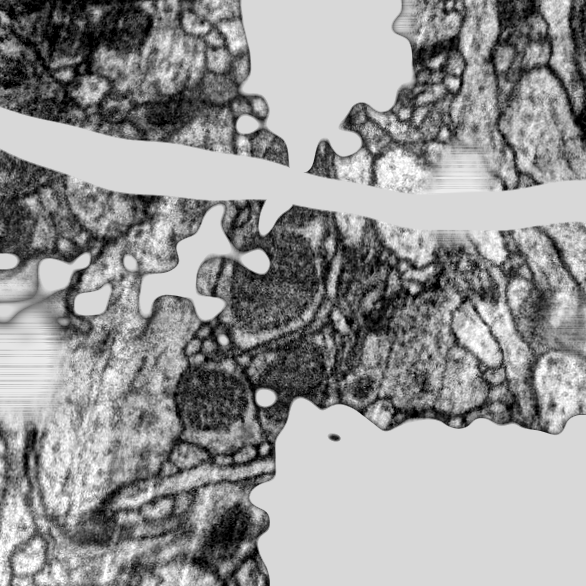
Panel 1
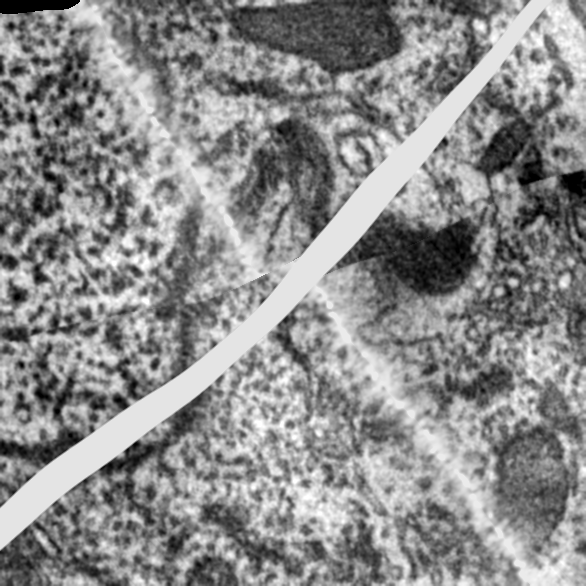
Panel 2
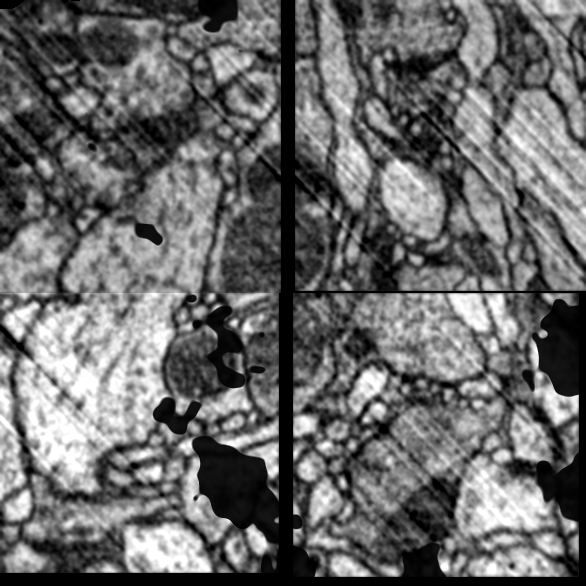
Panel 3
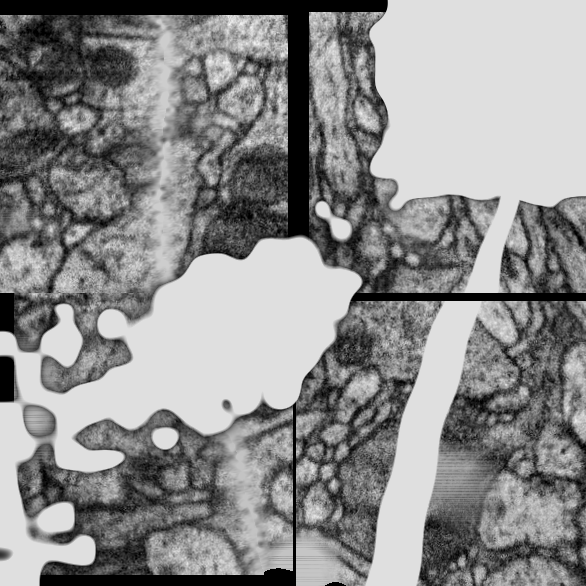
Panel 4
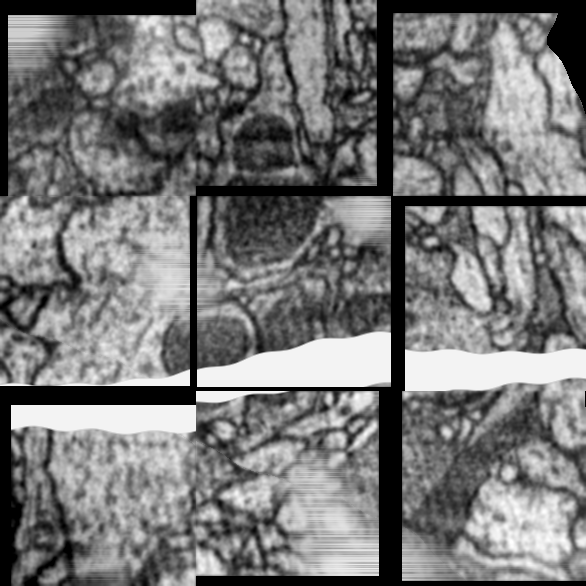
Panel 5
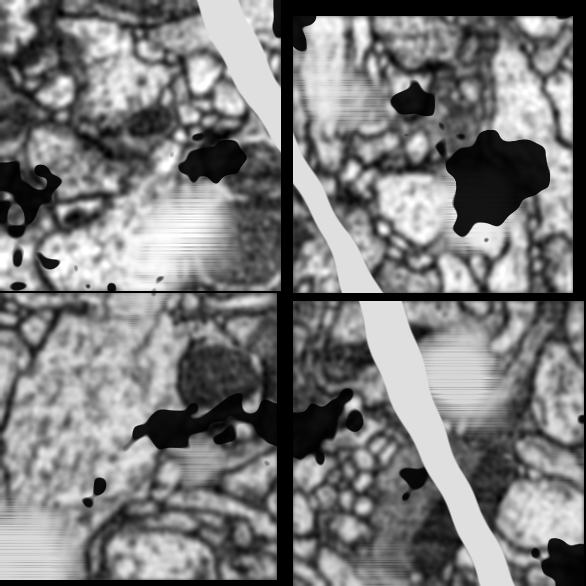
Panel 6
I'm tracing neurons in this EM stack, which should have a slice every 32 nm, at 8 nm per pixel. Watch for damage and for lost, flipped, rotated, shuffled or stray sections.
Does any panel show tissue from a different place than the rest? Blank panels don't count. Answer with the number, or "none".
2

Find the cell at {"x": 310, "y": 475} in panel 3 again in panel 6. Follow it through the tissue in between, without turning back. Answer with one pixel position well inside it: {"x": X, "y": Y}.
{"x": 327, "y": 495}

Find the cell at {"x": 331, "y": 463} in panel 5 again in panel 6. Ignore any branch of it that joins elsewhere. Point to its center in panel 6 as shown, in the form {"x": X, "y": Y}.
{"x": 364, "y": 479}

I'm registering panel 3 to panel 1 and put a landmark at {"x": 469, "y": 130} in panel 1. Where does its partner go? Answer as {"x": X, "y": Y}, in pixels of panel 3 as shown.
{"x": 469, "y": 146}

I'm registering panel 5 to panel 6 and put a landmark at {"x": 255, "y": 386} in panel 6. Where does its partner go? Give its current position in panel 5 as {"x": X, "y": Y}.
{"x": 252, "y": 348}

